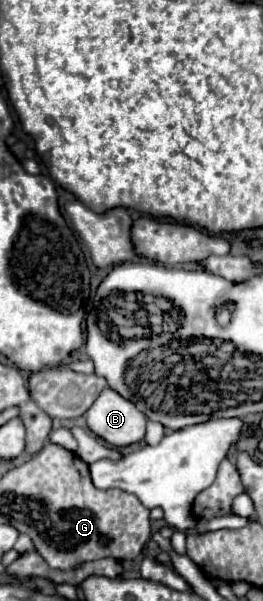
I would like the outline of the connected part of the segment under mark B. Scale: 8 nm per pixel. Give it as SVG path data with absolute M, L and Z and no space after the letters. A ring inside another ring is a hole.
M105 389L87 411L89 429L113 447L129 447L145 437L147 417L117 391Z

